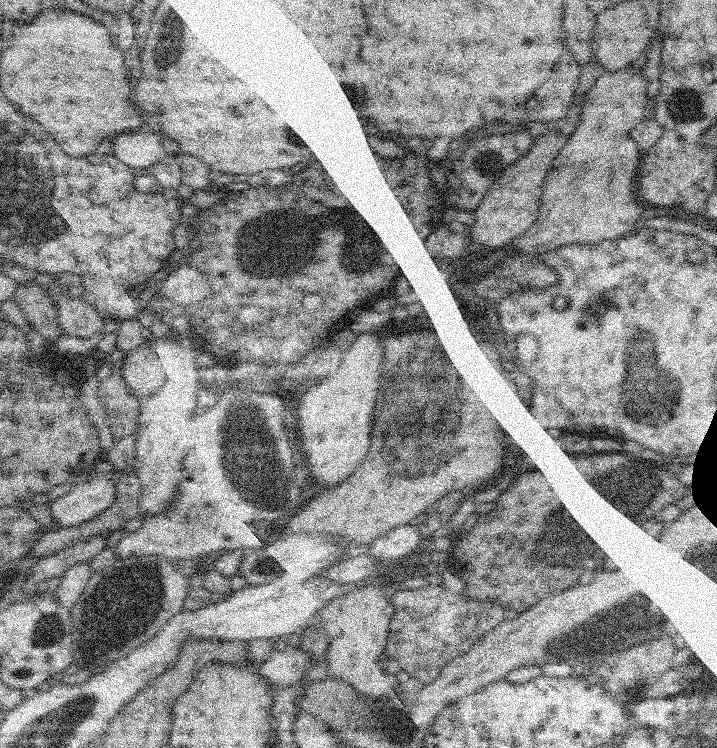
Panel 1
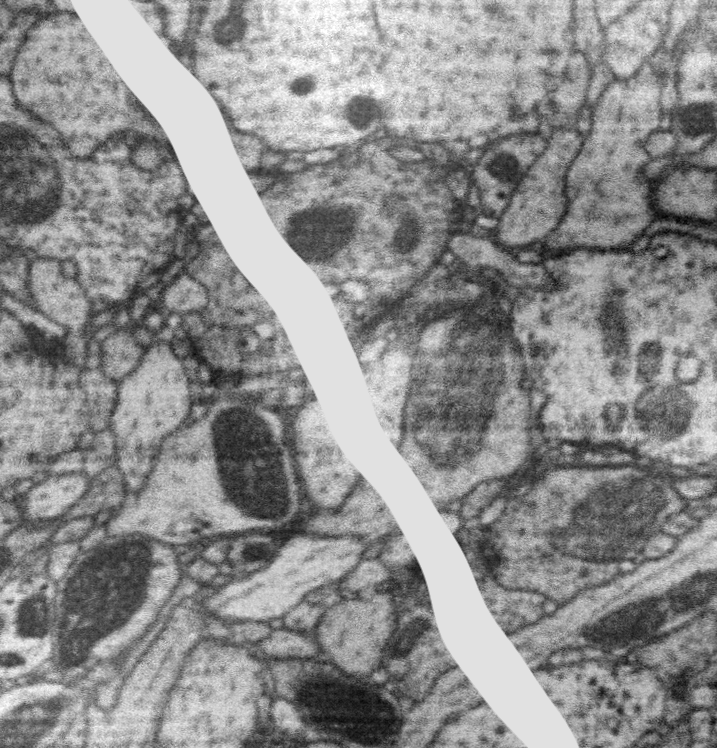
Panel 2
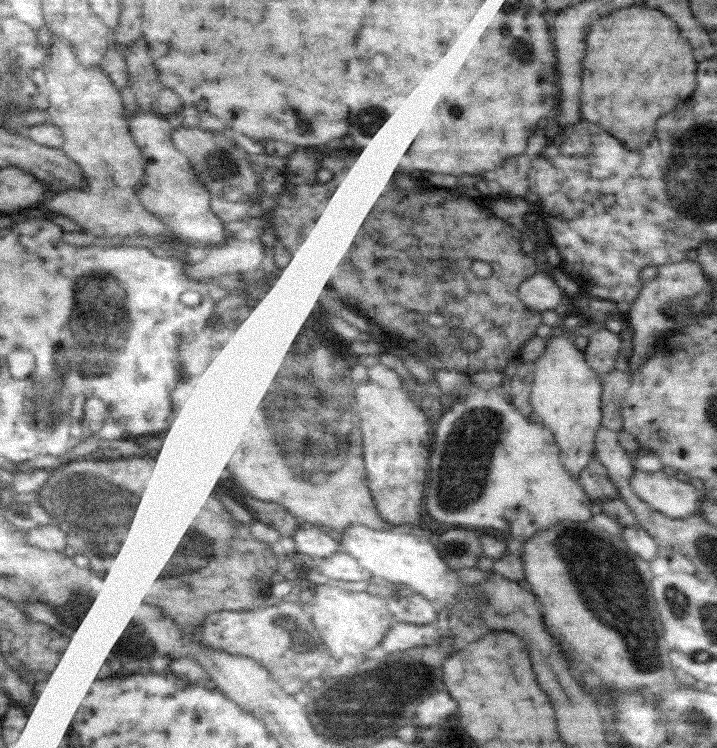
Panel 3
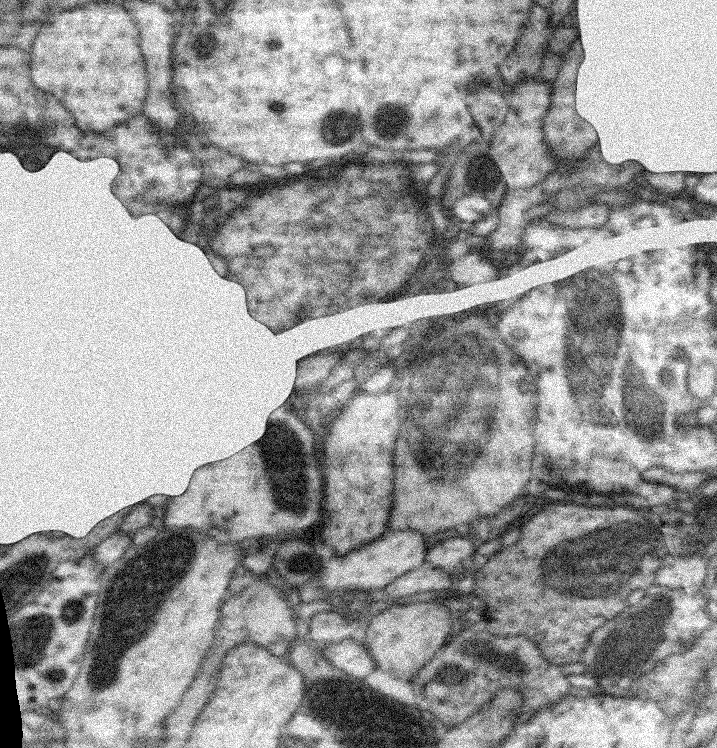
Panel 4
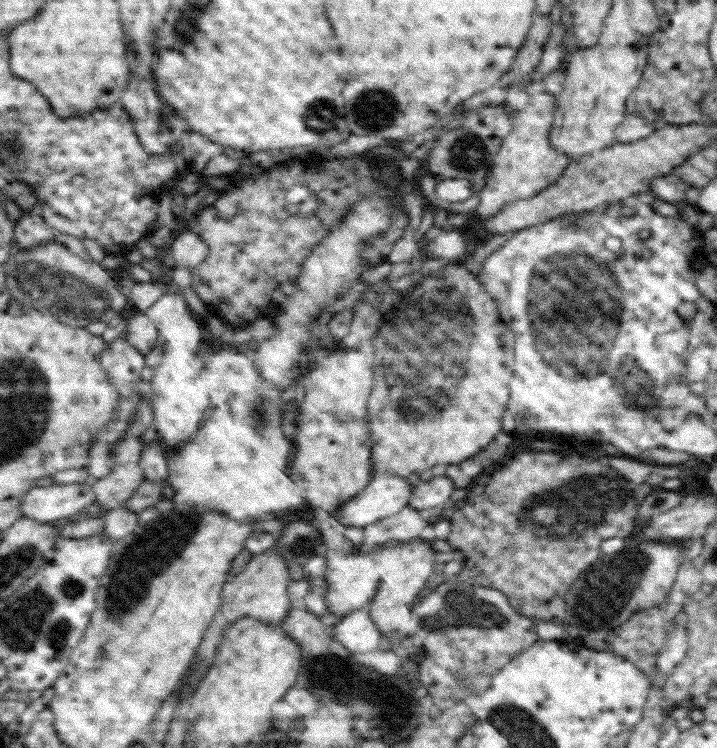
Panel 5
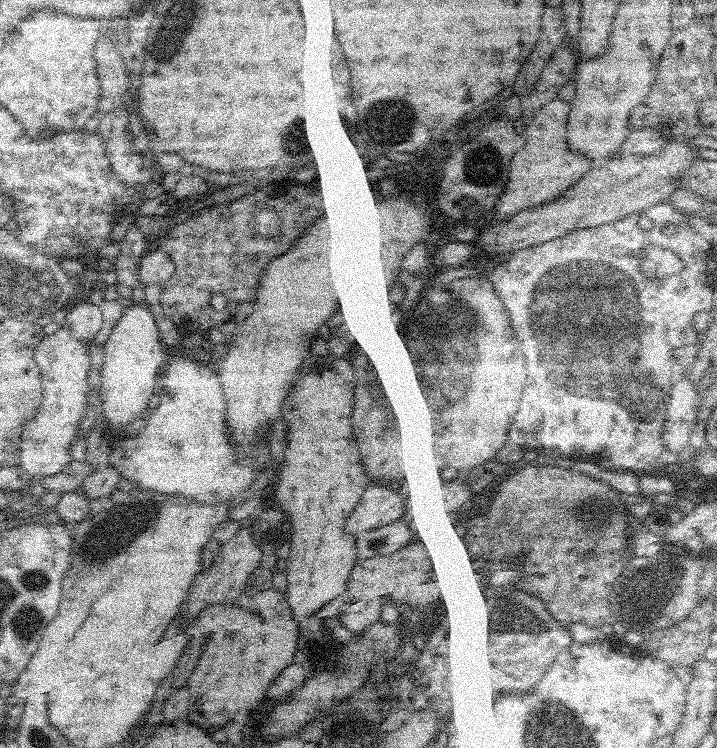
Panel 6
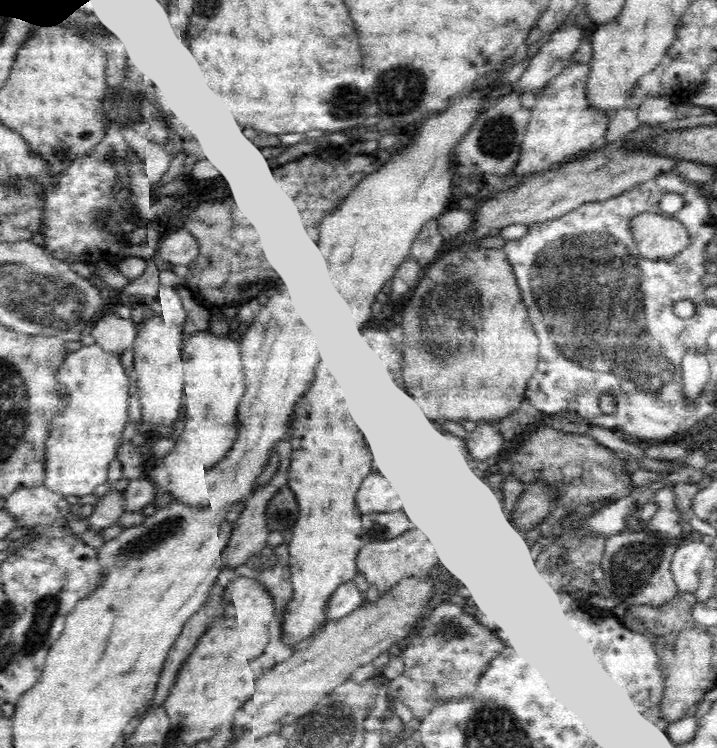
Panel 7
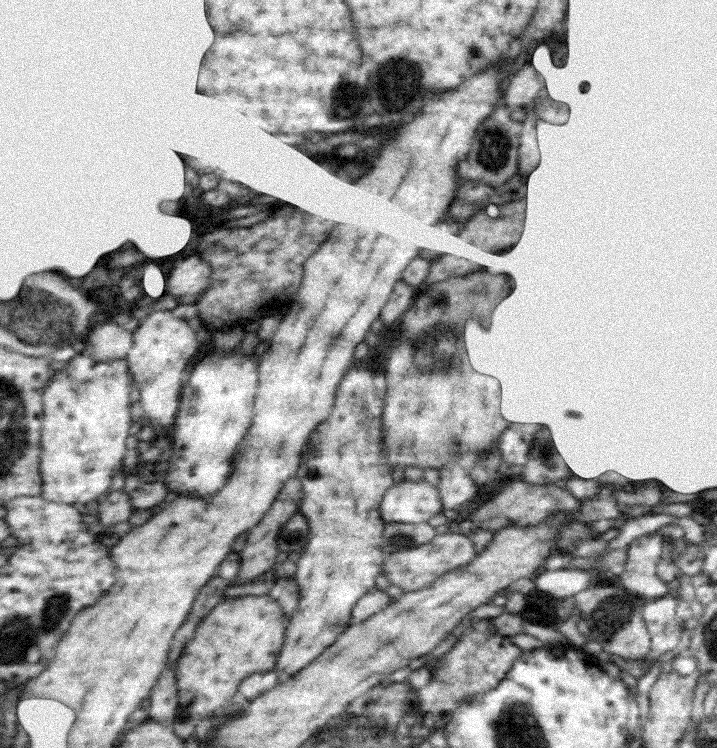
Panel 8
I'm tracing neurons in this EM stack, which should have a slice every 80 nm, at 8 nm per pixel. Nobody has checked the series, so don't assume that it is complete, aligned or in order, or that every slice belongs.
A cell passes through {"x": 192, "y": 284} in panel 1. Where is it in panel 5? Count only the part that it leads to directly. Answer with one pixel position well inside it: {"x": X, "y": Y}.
{"x": 187, "y": 250}

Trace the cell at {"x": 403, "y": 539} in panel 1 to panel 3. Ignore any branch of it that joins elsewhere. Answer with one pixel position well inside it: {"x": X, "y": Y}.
{"x": 314, "y": 542}

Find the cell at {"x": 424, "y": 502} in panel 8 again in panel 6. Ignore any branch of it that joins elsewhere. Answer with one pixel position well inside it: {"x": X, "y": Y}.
{"x": 379, "y": 506}

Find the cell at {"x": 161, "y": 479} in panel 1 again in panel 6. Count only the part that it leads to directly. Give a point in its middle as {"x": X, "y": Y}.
{"x": 134, "y": 354}

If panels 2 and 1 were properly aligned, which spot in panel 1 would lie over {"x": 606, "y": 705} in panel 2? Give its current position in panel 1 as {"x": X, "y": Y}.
{"x": 563, "y": 718}

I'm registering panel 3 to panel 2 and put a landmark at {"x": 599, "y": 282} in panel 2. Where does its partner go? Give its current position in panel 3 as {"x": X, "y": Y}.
{"x": 114, "y": 280}

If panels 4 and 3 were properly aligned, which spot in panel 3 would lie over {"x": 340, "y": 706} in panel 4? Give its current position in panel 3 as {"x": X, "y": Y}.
{"x": 405, "y": 679}

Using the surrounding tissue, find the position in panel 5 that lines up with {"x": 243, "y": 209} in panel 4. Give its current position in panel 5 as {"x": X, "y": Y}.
{"x": 225, "y": 196}

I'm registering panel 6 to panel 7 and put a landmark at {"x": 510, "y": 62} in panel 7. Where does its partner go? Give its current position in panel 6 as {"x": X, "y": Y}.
{"x": 498, "y": 92}

